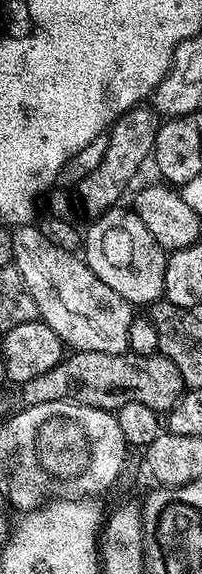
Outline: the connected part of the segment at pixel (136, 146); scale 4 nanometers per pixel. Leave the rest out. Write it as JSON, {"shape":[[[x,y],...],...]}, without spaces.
{"shape":[[[141,104],[125,114],[107,131],[109,147],[105,159],[98,168],[86,176],[78,185],[80,202],[84,210],[91,216],[105,214],[121,201],[124,189],[132,182],[132,177],[144,166],[144,161],[152,158],[154,140],[158,136],[158,128],[162,121],[161,115],[151,105]]]}

